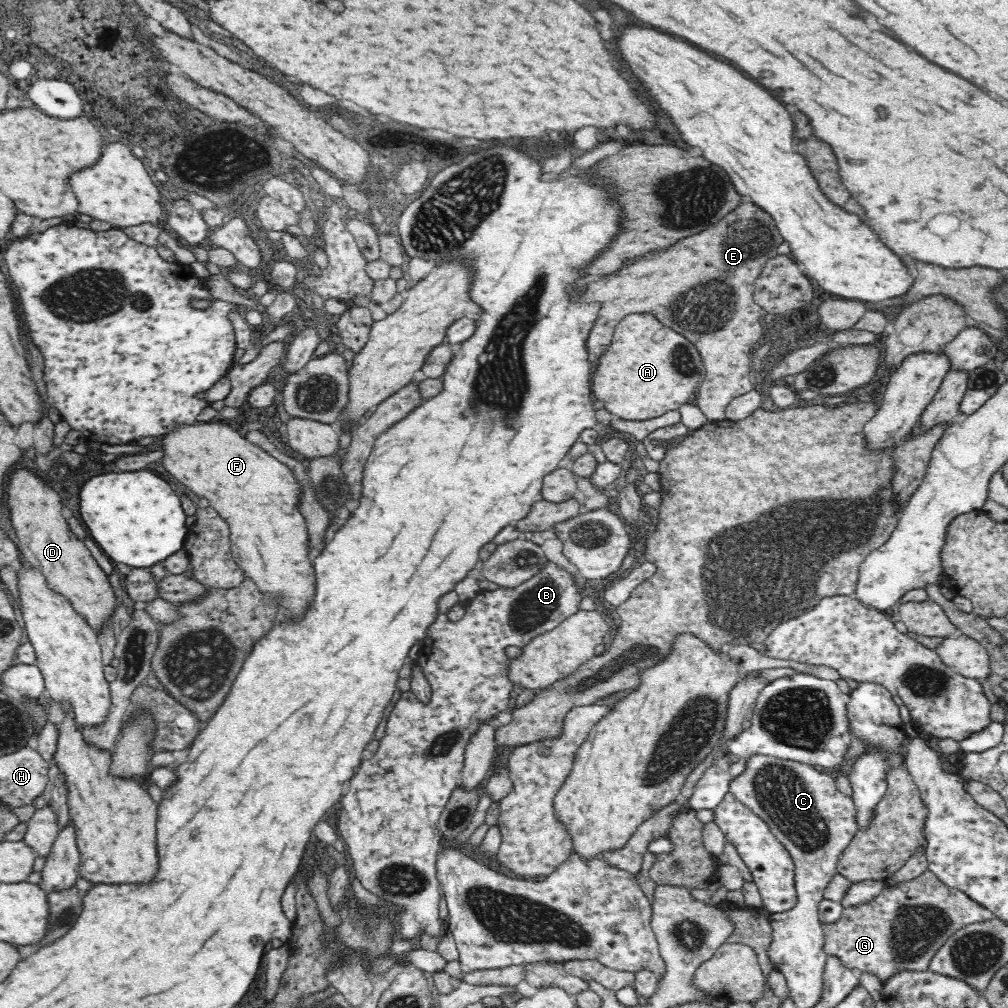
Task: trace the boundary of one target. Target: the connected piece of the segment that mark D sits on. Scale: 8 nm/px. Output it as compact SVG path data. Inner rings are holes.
M16 468L14 472L9 472L4 485L4 504L16 533L17 551L24 554L24 558L42 572L49 587L65 596L71 606L98 632L104 626L104 621L114 614L117 606L114 593L108 577L94 562L88 548L70 532L62 516L62 498L50 484L46 484L28 468Z

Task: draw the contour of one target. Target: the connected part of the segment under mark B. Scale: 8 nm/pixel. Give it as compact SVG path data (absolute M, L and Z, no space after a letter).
M548 559L545 562L545 565L542 566L542 568L533 577L530 577L527 581L521 582L517 587L500 587L497 590L486 589L484 591L480 591L475 598L465 602L464 616L462 616L462 619L458 620L458 622L450 623L445 620L445 617L440 613L438 619L434 622L434 625L429 627L427 638L420 642L421 649L415 661L415 663L422 668L425 678L430 684L431 693L429 701L427 703L423 703L411 690L402 693L388 719L385 736L379 741L380 747L378 748L378 751L372 758L364 759L359 766L358 772L355 772L355 775L349 780L349 790L345 795L342 795L342 798L340 799L342 809L338 816L338 835L347 844L346 851L349 854L350 860L353 860L352 876L356 876L362 887L370 892L370 894L374 894L374 896L378 896L379 898L377 906L374 906L373 908L366 907L368 915L373 915L374 917L388 916L389 920L393 923L394 940L418 941L422 934L426 934L426 936L430 936L430 938L436 938L436 942L438 942L438 944L442 941L445 931L445 923L438 915L438 908L440 908L440 900L442 900L442 897L435 867L438 851L440 851L442 841L444 841L441 832L437 829L439 816L441 815L443 808L446 806L452 791L460 783L466 746L468 745L468 742L470 742L470 738L474 736L473 734L478 728L478 724L487 721L490 717L493 717L499 712L508 710L508 696L510 696L510 690L512 690L514 685L510 683L510 679L508 679L508 675L506 675L506 663L508 656L504 654L504 648L506 648L506 646L522 648L522 646L526 646L526 644L528 644L534 636L542 634L542 632L548 632L548 630L554 630L554 628L559 626L564 620L566 620L566 618L580 612L581 600L584 600L586 596L589 596L589 592L586 591L586 587L582 585L582 583L578 583L575 578L575 575L566 570L566 568L563 568L556 562Z

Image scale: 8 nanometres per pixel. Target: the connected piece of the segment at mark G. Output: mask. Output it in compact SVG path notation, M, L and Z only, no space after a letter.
M928 870L911 882L886 886L878 896L860 906L850 906L842 911L841 917L833 923L822 923L822 950L826 956L837 958L842 966L857 974L872 974L884 985L898 972L926 972L936 951L953 932L967 924L994 918L994 912L970 898L964 892L943 884L932 871Z

